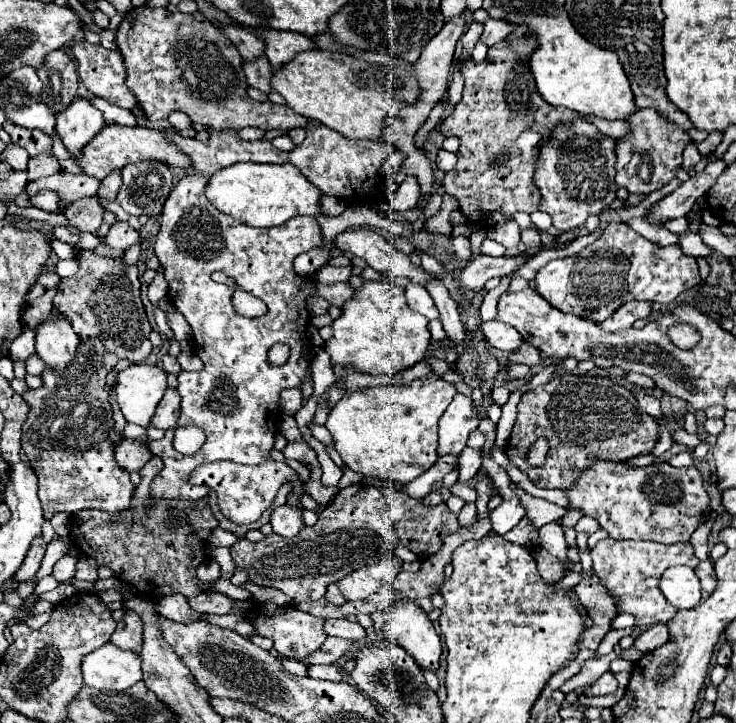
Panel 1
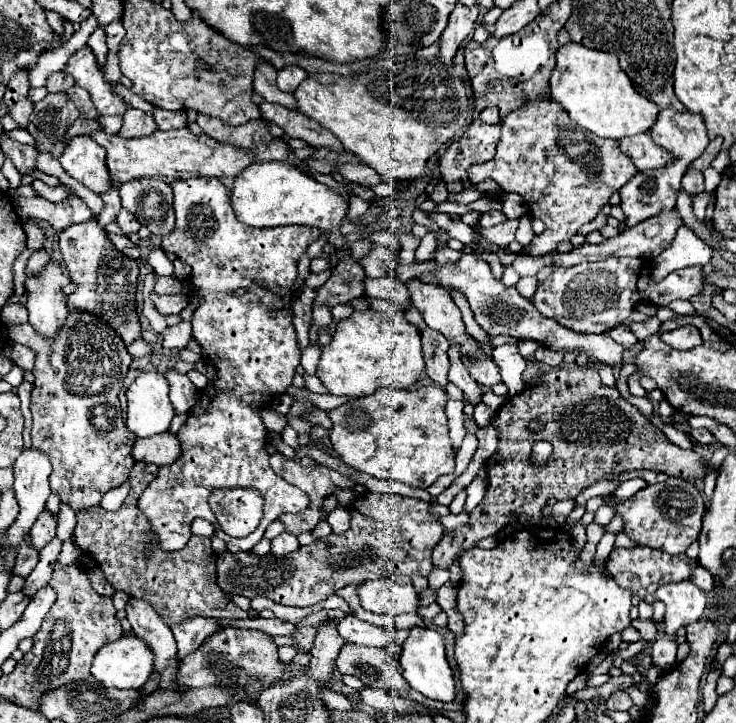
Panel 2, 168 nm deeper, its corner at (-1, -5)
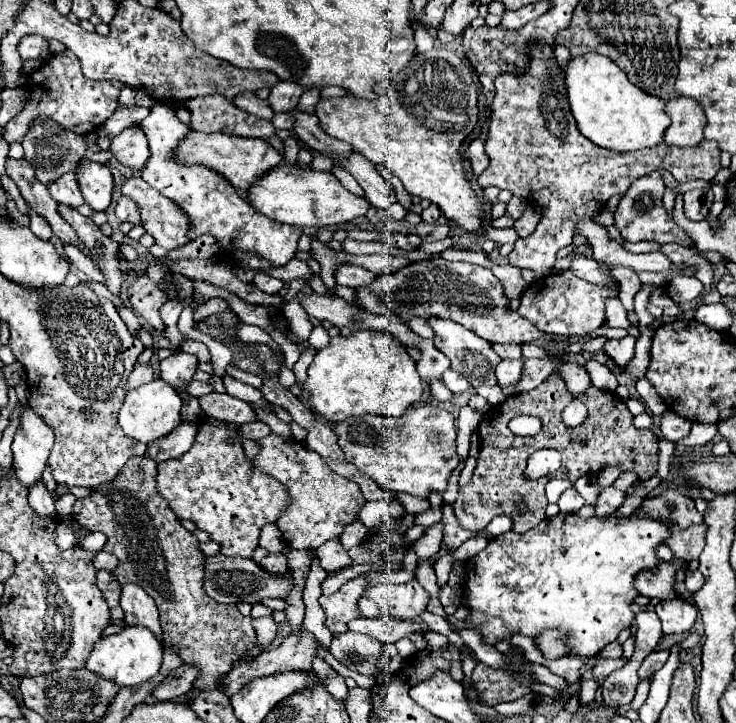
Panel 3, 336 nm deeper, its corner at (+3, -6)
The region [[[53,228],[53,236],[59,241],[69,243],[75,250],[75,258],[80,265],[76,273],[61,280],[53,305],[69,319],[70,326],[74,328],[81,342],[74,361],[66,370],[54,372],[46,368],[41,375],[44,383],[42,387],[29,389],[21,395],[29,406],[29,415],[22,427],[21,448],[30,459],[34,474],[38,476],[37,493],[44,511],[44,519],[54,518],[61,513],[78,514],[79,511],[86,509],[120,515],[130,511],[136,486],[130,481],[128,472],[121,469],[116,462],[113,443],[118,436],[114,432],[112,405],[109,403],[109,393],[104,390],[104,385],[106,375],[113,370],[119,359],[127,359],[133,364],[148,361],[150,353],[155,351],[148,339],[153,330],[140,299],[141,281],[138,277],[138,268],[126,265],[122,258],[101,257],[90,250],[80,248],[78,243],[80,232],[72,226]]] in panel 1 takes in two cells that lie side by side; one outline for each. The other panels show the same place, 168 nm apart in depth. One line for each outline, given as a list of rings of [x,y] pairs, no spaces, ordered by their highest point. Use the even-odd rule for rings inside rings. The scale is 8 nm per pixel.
[[[72,226],[53,227],[53,236],[59,241],[69,243],[75,250],[79,269],[59,283],[54,297],[54,306],[69,319],[80,340],[101,340],[103,350],[135,363],[148,361],[154,352],[148,336],[153,331],[148,323],[144,305],[140,296],[138,268],[126,265],[122,258],[112,259],[99,256],[90,250],[79,247],[80,232]]]
[[[81,340],[75,359],[66,370],[54,372],[46,368],[41,375],[42,387],[21,395],[29,406],[21,448],[38,476],[37,493],[44,519],[86,509],[112,515],[130,511],[136,486],[116,462],[113,443],[118,436],[114,432],[109,393],[104,390],[106,375],[118,362],[117,355],[103,350],[101,340]]]

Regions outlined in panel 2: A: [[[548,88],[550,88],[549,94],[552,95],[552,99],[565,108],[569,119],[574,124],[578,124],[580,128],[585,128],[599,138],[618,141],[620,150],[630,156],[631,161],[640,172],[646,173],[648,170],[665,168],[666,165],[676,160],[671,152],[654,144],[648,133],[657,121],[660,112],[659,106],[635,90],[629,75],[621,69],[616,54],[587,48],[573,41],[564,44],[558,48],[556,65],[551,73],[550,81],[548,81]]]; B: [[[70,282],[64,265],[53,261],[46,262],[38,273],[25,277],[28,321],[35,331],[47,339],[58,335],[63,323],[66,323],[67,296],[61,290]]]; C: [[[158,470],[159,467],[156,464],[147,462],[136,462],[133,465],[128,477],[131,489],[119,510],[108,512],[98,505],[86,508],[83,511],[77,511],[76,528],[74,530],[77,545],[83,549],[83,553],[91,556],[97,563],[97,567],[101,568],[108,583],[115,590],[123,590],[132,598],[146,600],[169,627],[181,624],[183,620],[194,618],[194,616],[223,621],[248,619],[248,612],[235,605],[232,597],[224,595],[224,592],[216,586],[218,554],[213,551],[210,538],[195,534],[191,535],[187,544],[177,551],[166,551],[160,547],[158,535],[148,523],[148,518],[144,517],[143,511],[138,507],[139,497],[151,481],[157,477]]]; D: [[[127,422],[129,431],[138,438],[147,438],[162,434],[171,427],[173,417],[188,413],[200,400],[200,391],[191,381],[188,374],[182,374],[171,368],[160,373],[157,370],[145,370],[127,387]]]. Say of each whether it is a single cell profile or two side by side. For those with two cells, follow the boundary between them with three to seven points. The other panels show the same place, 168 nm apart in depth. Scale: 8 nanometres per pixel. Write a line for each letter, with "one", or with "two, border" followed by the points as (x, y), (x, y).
A: two, border (647, 133), (642, 132), (630, 135), (618, 141)
B: one
C: one
D: two, border (164, 373), (164, 377), (169, 385), (168, 396), (171, 407), (176, 414)

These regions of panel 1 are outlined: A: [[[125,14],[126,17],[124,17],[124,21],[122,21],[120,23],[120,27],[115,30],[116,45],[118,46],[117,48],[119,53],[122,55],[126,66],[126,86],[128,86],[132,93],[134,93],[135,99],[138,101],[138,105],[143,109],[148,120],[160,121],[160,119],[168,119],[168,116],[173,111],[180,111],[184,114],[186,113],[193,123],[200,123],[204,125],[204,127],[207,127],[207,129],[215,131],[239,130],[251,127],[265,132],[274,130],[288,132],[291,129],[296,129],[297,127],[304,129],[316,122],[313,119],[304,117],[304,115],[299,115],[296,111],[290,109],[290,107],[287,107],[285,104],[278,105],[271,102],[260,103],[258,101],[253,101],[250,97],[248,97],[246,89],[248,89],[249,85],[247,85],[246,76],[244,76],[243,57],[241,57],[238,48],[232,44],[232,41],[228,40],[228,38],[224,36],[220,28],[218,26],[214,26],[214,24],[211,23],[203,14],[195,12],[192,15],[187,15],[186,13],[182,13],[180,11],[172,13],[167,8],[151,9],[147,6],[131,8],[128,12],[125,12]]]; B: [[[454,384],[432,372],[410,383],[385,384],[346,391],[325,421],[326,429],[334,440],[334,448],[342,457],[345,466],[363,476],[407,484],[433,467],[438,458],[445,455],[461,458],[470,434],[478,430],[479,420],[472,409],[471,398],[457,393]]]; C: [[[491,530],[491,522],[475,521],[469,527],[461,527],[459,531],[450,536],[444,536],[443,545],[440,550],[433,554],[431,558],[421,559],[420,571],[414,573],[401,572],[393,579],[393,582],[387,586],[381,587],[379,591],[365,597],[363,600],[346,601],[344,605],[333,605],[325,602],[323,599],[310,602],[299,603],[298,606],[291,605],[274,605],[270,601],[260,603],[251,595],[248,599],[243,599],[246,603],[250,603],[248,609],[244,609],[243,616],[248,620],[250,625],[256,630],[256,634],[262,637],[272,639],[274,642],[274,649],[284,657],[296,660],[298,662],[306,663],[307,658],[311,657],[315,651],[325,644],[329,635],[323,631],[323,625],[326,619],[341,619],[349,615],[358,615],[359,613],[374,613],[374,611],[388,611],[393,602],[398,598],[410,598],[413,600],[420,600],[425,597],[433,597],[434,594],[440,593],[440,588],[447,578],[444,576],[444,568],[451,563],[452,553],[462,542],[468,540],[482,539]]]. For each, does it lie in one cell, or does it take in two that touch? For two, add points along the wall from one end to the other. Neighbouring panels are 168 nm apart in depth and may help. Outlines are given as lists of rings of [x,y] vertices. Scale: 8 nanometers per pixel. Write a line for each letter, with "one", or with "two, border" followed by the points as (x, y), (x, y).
A: one
B: two, border (456, 391), (438, 419), (438, 444), (436, 450), (438, 457)
C: two, border (296, 606), (311, 613), (325, 619)

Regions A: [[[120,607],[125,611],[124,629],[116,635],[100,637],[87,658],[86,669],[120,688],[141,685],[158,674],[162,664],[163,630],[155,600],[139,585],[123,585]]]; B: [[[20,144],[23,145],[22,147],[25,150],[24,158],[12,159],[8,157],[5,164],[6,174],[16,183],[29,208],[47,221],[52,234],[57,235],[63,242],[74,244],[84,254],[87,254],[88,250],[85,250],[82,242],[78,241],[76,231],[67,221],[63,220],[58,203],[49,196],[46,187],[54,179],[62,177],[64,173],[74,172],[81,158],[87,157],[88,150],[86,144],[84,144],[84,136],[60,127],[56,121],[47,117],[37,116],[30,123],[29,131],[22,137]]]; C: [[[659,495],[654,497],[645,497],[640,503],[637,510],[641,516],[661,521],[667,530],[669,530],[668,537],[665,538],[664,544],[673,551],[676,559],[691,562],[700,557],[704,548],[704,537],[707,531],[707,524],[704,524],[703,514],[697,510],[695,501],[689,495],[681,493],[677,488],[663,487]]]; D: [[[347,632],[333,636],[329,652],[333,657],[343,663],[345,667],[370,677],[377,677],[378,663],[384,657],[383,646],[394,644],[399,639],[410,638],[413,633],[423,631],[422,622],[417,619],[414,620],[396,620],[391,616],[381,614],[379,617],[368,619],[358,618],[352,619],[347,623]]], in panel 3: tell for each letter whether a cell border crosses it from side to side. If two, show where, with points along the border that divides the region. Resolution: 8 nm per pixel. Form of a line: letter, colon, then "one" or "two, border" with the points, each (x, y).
A: two, border (124, 626), (139, 625), (145, 627), (162, 646)
B: two, border (23, 158), (31, 165), (35, 176), (45, 186)
C: one
D: two, border (348, 630), (371, 636), (383, 645)

